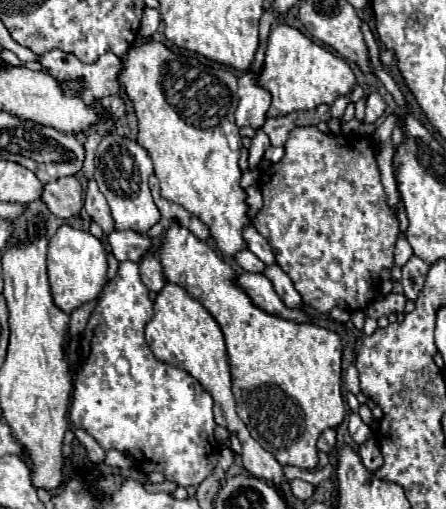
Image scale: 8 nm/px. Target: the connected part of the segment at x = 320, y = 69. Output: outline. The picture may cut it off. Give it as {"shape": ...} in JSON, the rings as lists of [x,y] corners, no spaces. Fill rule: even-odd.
{"shape":[[[276,25],[268,37],[266,61],[258,83],[272,93],[268,117],[278,117],[300,109],[314,109],[322,103],[332,105],[338,97],[350,95],[356,85],[356,77],[342,57],[316,45],[290,25]]]}

